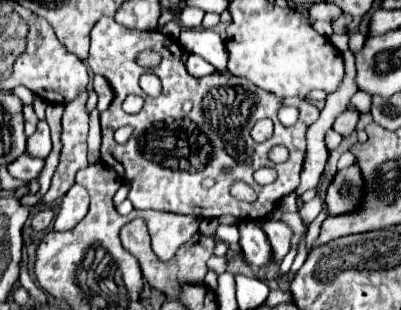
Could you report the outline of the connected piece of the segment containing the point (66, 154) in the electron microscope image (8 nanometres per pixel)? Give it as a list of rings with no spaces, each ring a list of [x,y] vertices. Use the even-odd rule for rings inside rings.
[[[83,90],[75,100],[71,100],[69,104],[65,104],[65,114],[63,114],[63,134],[61,134],[61,140],[63,140],[63,152],[61,152],[61,162],[59,162],[59,168],[55,172],[55,178],[53,178],[53,186],[51,190],[35,204],[35,206],[43,206],[43,204],[51,204],[53,200],[61,198],[66,192],[75,184],[75,178],[77,170],[85,166],[85,152],[87,152],[87,130],[89,130],[89,112],[85,108],[87,104],[87,90]]]

